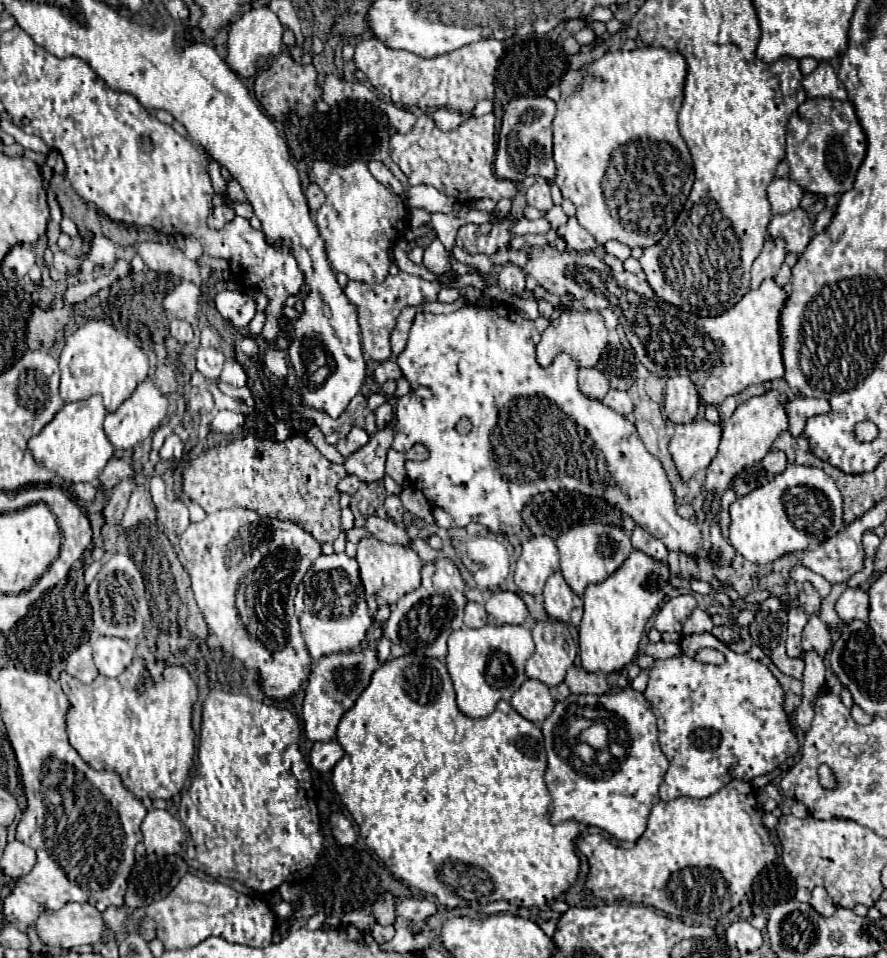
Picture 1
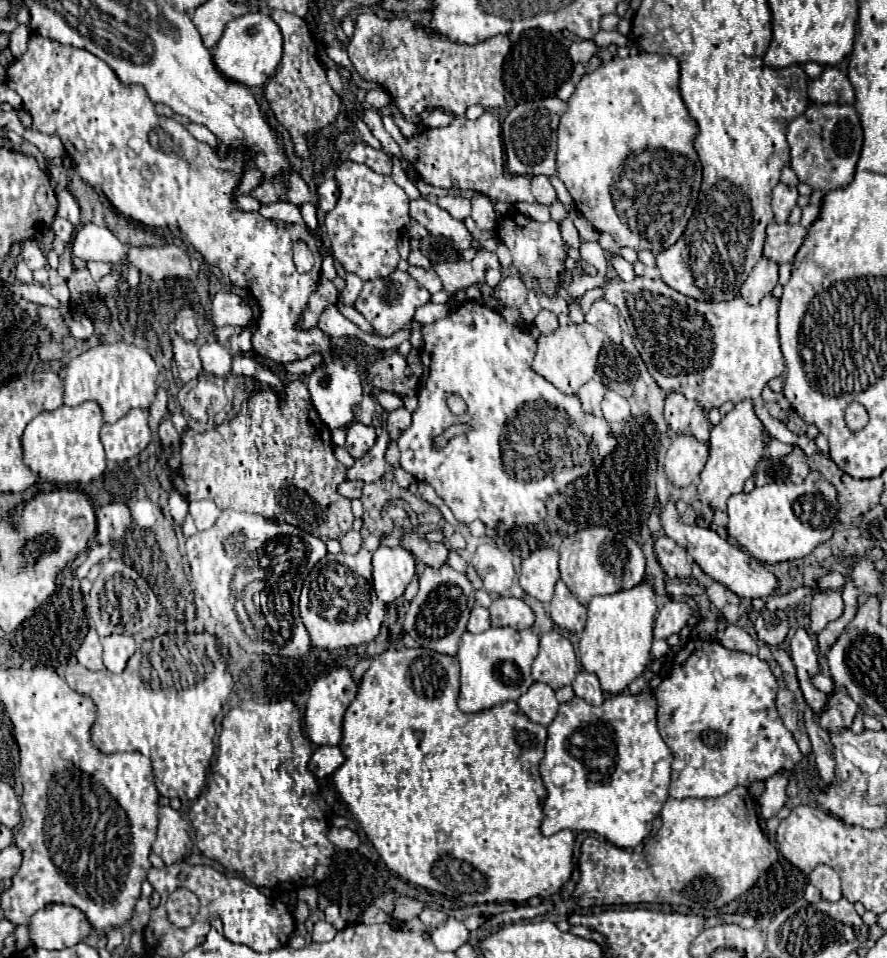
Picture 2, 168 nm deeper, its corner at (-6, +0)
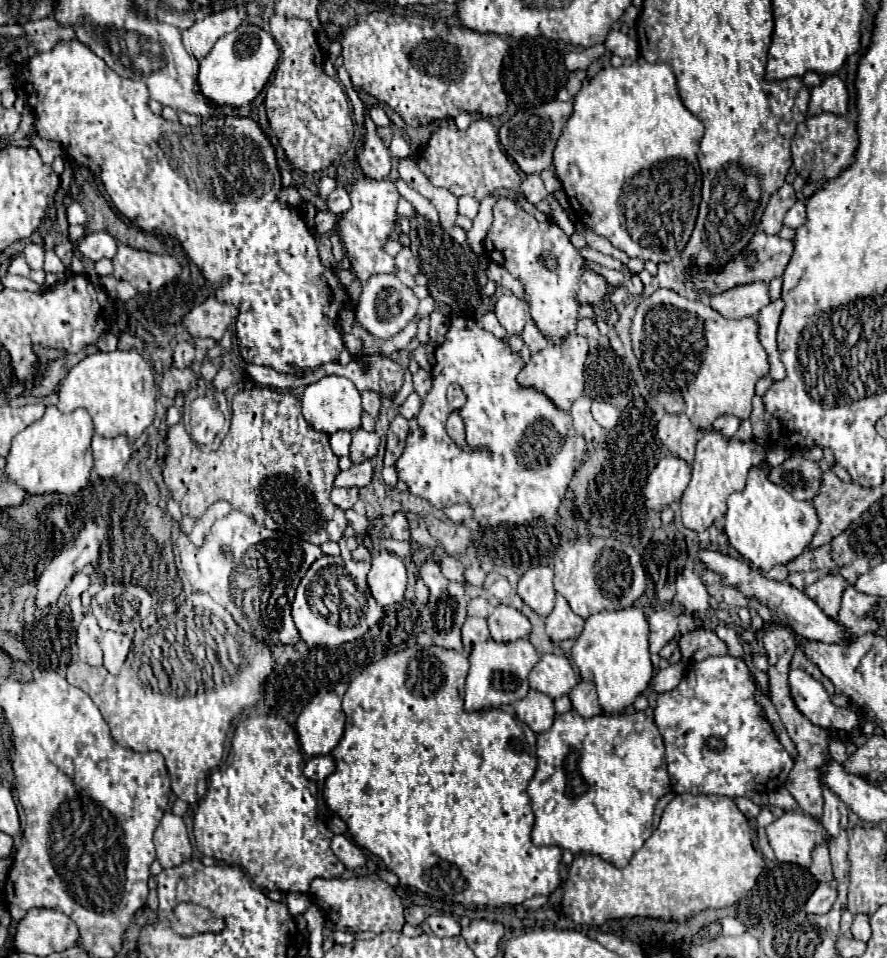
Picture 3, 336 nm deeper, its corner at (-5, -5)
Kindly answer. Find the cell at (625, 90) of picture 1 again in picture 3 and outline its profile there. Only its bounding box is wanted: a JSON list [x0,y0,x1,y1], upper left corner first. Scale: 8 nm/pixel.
[554,58,704,262]

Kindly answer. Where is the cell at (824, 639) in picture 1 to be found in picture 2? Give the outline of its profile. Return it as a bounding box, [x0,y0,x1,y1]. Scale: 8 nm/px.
[811,591,843,633]

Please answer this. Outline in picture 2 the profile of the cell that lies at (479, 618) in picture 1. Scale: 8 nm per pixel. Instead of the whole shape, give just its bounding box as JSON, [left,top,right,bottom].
[467,607,491,633]

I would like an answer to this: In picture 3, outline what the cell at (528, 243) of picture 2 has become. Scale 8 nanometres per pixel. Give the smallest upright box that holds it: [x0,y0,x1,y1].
[484,198,608,342]

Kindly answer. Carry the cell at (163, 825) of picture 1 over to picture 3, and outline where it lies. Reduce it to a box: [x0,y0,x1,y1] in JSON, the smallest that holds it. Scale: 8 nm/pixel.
[154,812,192,868]

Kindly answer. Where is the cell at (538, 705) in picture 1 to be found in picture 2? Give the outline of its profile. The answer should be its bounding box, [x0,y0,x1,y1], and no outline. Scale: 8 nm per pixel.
[517,683,559,727]

